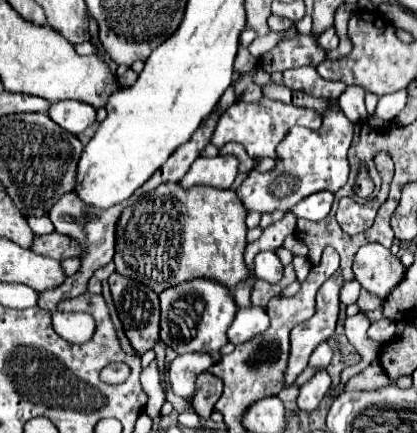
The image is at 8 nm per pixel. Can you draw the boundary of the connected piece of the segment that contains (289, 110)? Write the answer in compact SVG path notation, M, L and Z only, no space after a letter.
M261 99L259 103L235 101L219 119L215 133L211 137L211 143L217 147L223 147L227 141L235 141L235 143L241 143L253 159L261 159L261 157L273 157L275 159L277 143L287 135L287 131L293 125L307 125L309 129L319 129L321 115L313 109L285 105L285 103L273 101L273 99Z

